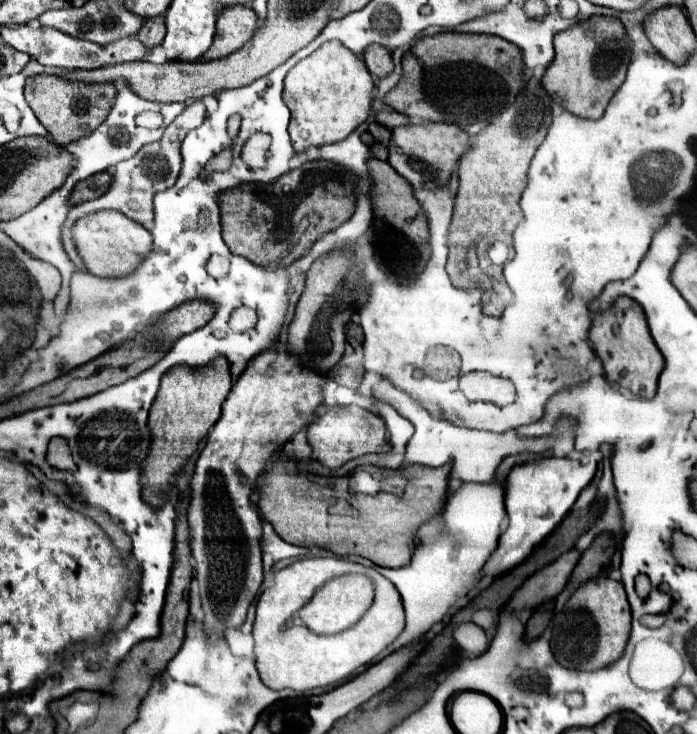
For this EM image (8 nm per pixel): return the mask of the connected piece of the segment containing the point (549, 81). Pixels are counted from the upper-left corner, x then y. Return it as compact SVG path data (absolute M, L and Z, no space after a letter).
M591 16L583 24L575 24L555 36L555 58L543 74L543 86L553 100L557 100L571 114L581 118L601 118L611 96L625 80L625 66L629 64L631 40L627 38L621 20L609 16Z

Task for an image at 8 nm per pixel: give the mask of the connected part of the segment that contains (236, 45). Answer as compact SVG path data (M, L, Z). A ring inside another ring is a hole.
M247 6L225 8L217 18L217 34L201 60L215 60L239 50L255 32L257 16Z

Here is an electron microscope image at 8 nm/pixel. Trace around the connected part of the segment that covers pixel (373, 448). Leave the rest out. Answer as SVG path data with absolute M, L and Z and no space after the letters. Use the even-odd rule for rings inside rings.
M333 406L327 412L315 416L315 420L307 428L307 440L313 448L313 458L323 462L327 468L341 468L345 462L369 454L369 452L387 452L391 450L385 440L385 424L383 420L365 408L359 406Z

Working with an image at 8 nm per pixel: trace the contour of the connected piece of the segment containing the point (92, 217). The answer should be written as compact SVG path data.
M101 210L79 218L71 228L71 234L77 254L81 256L85 268L95 276L105 276L105 278L117 278L133 272L135 266L151 250L151 242L153 242L151 234L141 224L113 210Z

